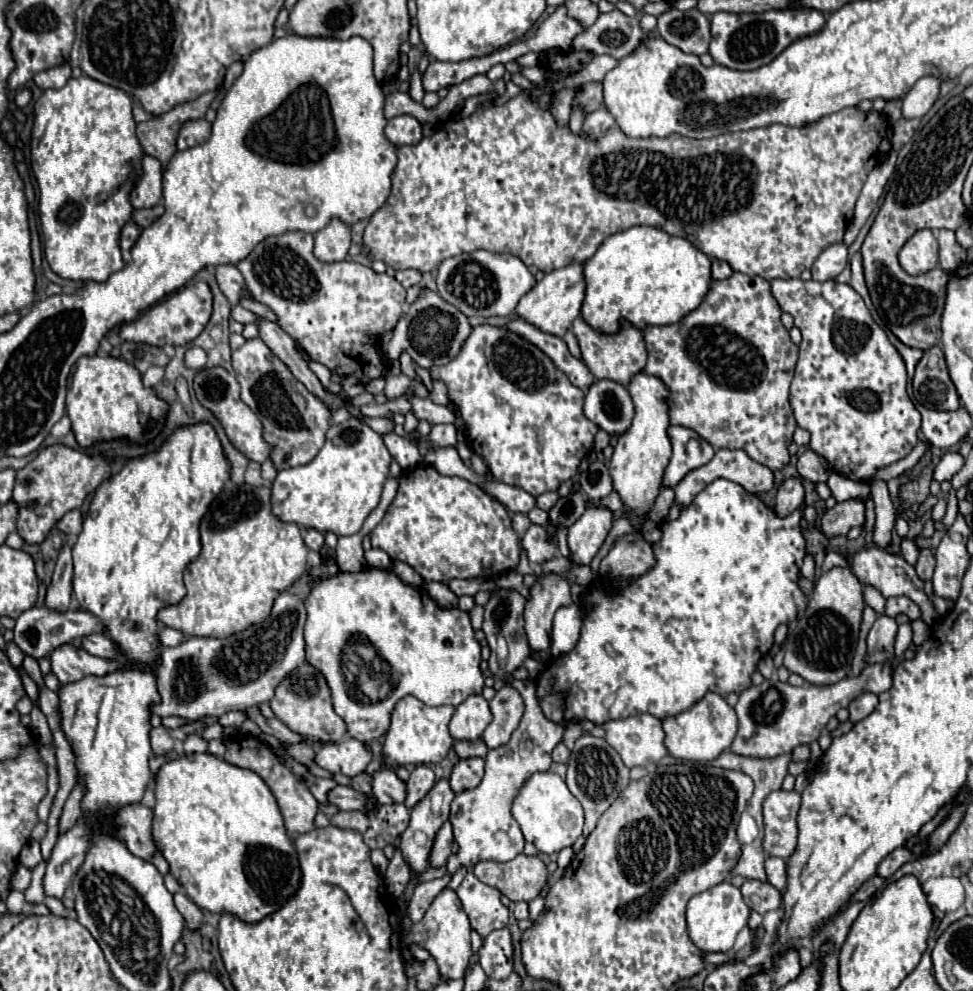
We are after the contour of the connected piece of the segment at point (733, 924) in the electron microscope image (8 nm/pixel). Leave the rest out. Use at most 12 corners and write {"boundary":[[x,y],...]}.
{"boundary":[[732,883],[686,905],[688,935],[708,953],[732,949],[750,909]]}

